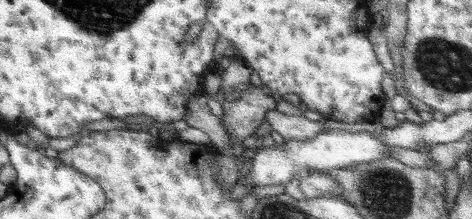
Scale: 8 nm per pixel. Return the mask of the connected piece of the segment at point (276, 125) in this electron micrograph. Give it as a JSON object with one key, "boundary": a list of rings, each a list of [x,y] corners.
{"boundary":[[[276,110],[268,111],[265,118],[272,126],[272,130],[280,134],[285,141],[306,141],[330,131],[321,121],[310,121],[304,116],[285,115]]]}

